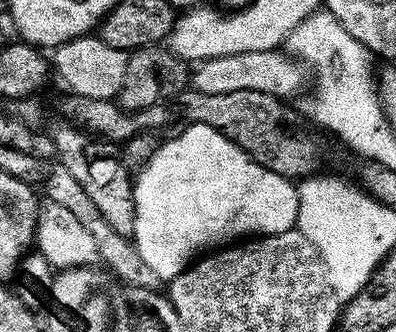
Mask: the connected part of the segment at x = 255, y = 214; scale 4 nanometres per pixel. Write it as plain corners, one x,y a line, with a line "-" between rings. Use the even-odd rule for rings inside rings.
199,120
193,121
191,124
193,126
186,127
177,138
172,138
169,142
161,141
159,145
157,145
154,156
150,156
150,160
147,164
140,167
132,184
134,228
132,229
130,238
136,247
138,256
142,256
146,268
150,268
150,272
154,272
154,276
158,280
177,278
183,270
187,270
188,267
192,265
194,256
203,255
213,248
224,248
229,244
235,243
237,240
248,240
253,236
281,234
282,232
293,229
296,224
296,217
298,216
298,200
300,199
300,195
297,187
293,185
289,179
278,176
266,168
262,168
262,164
258,164
250,155
238,149
230,139
226,136
222,136
222,132
218,132
213,126
208,126

